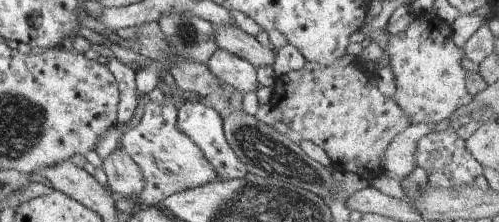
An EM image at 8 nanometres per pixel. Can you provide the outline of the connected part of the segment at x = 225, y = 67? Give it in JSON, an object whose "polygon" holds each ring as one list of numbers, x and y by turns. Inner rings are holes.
{"polygon":[[217,47,206,65,225,84,233,86,242,95,256,91,259,86,256,68,248,60,232,55,228,50]]}

